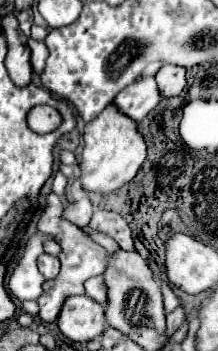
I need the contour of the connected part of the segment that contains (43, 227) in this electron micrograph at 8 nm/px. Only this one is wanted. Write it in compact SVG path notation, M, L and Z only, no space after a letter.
M50 193L48 197L48 207L44 211L44 215L40 217L40 223L38 223L38 229L42 233L50 233L50 235L56 235L56 241L62 245L62 253L60 253L60 263L62 263L62 269L58 273L56 279L52 281L46 281L44 285L44 293L42 297L38 299L38 305L40 305L40 319L44 323L54 323L56 317L60 315L60 305L64 305L64 301L72 295L84 295L84 281L90 279L90 277L96 277L96 275L102 275L104 269L108 267L108 257L110 253L98 245L92 237L88 237L86 233L82 233L76 225L72 225L68 219L64 219L62 215L62 205L60 205L60 199L56 193Z

